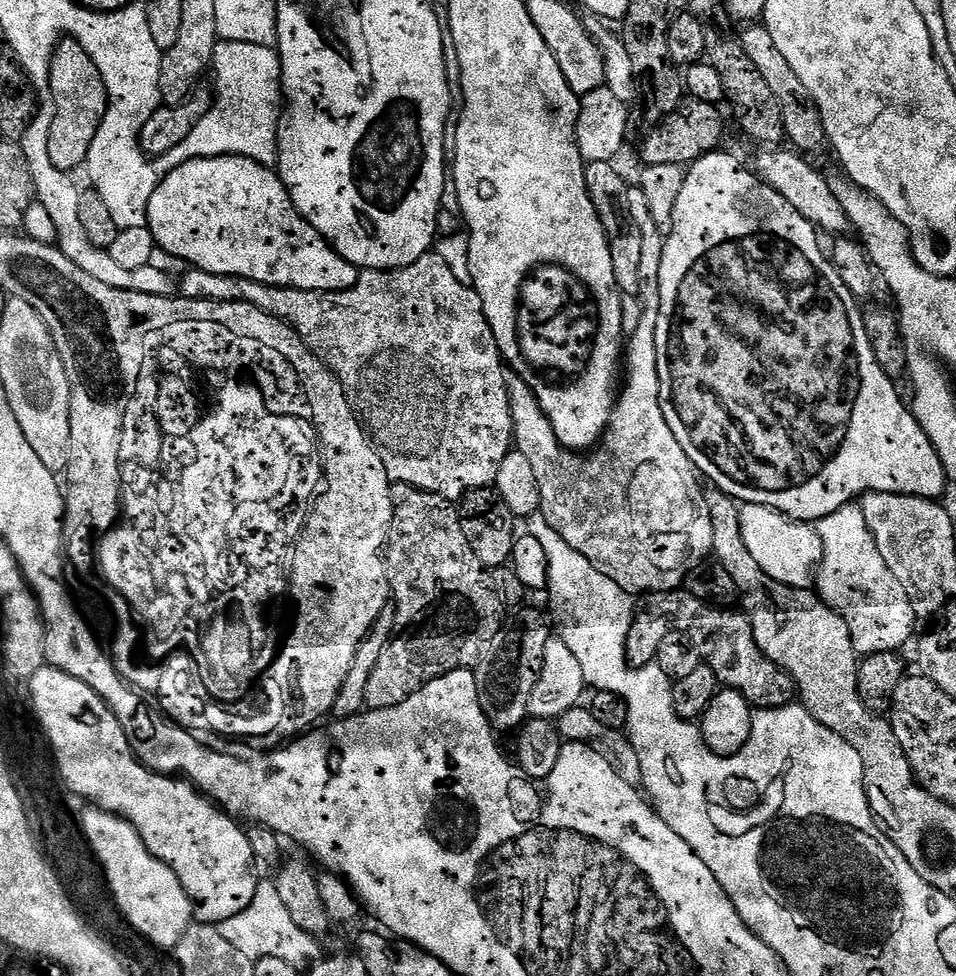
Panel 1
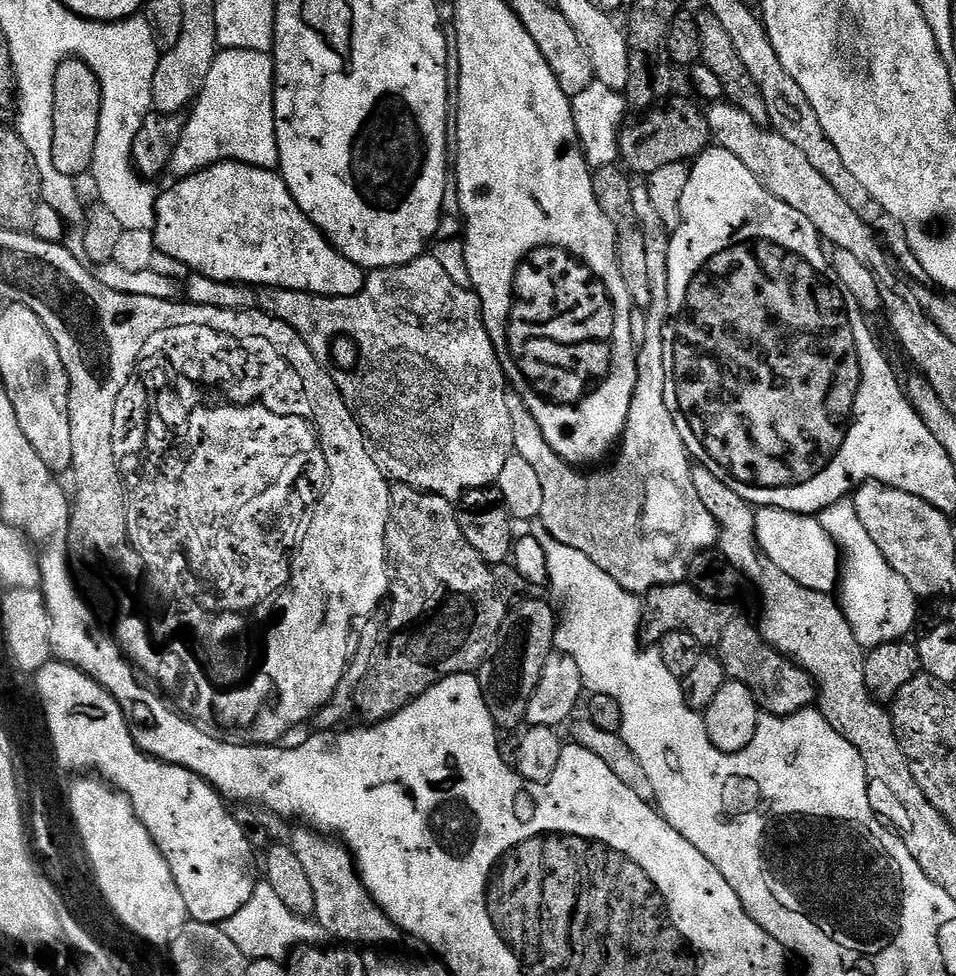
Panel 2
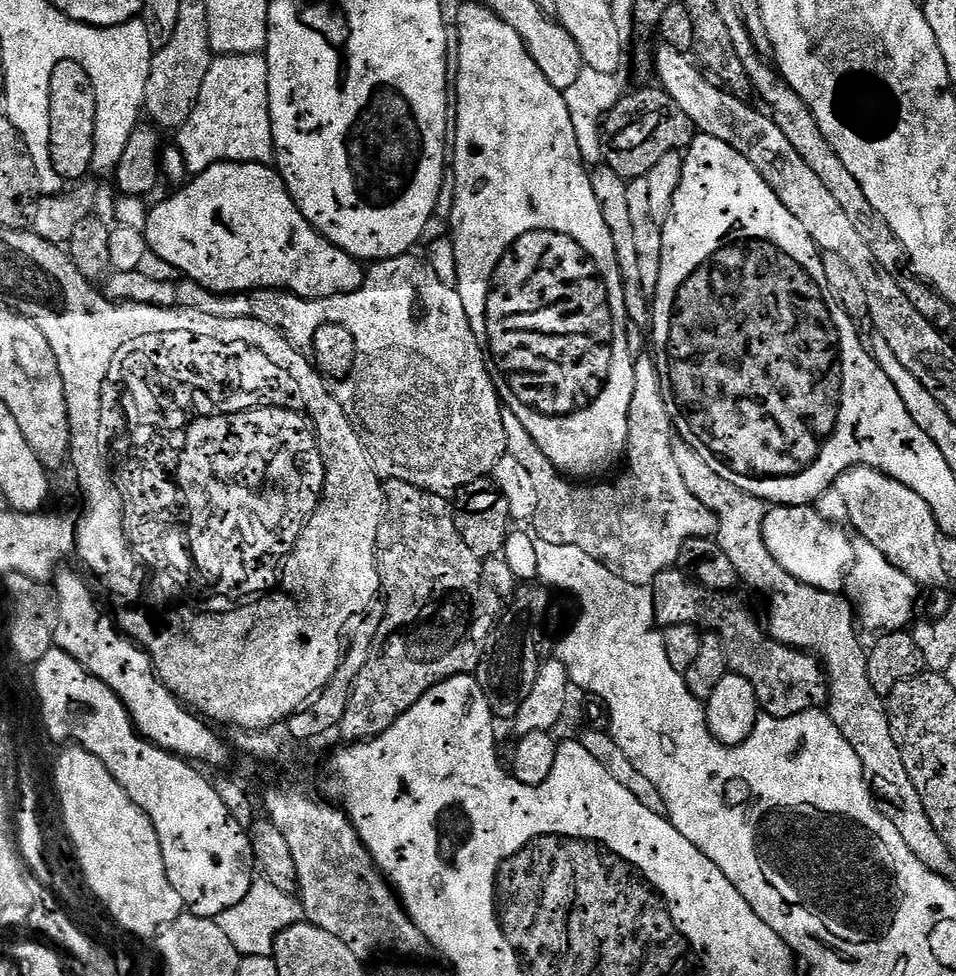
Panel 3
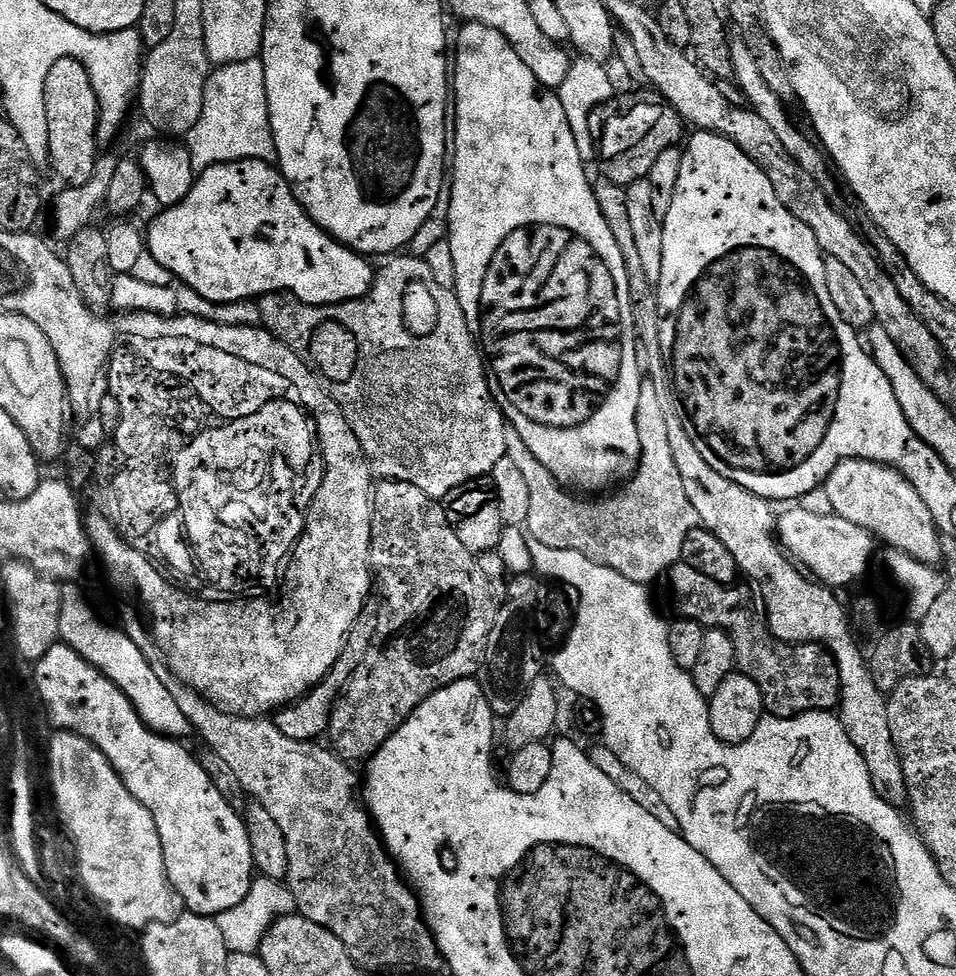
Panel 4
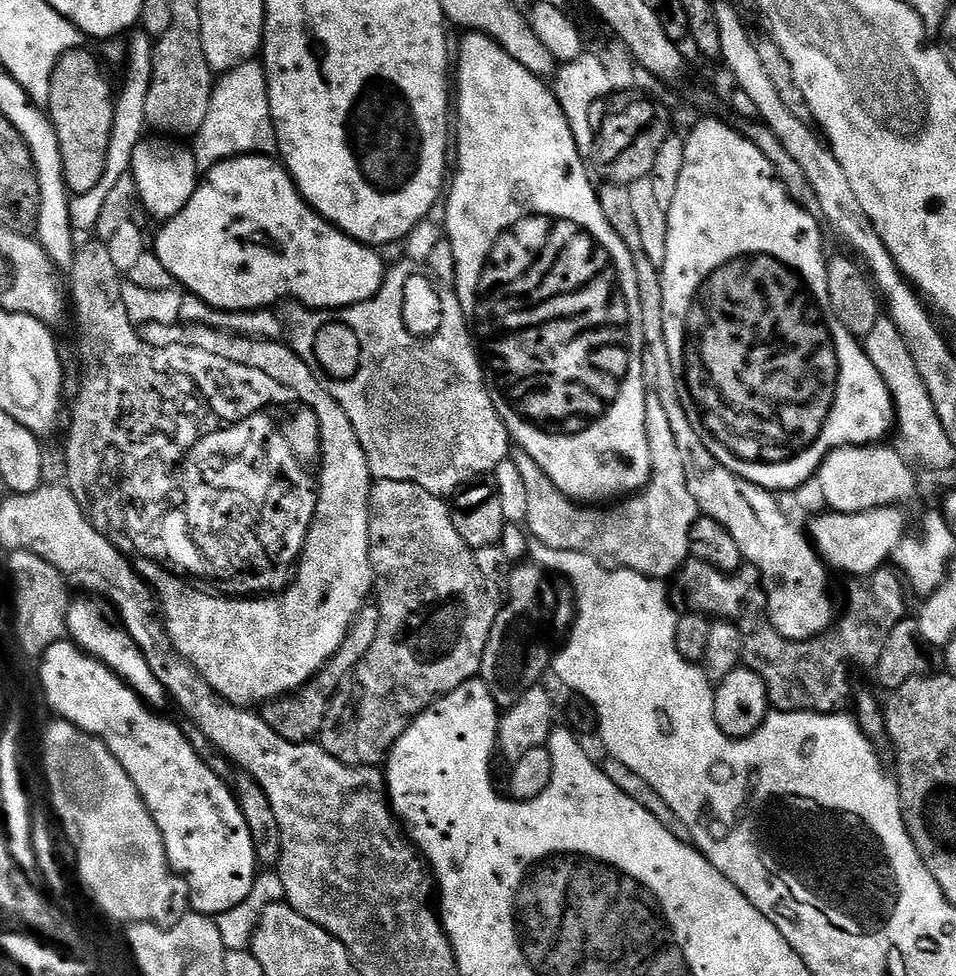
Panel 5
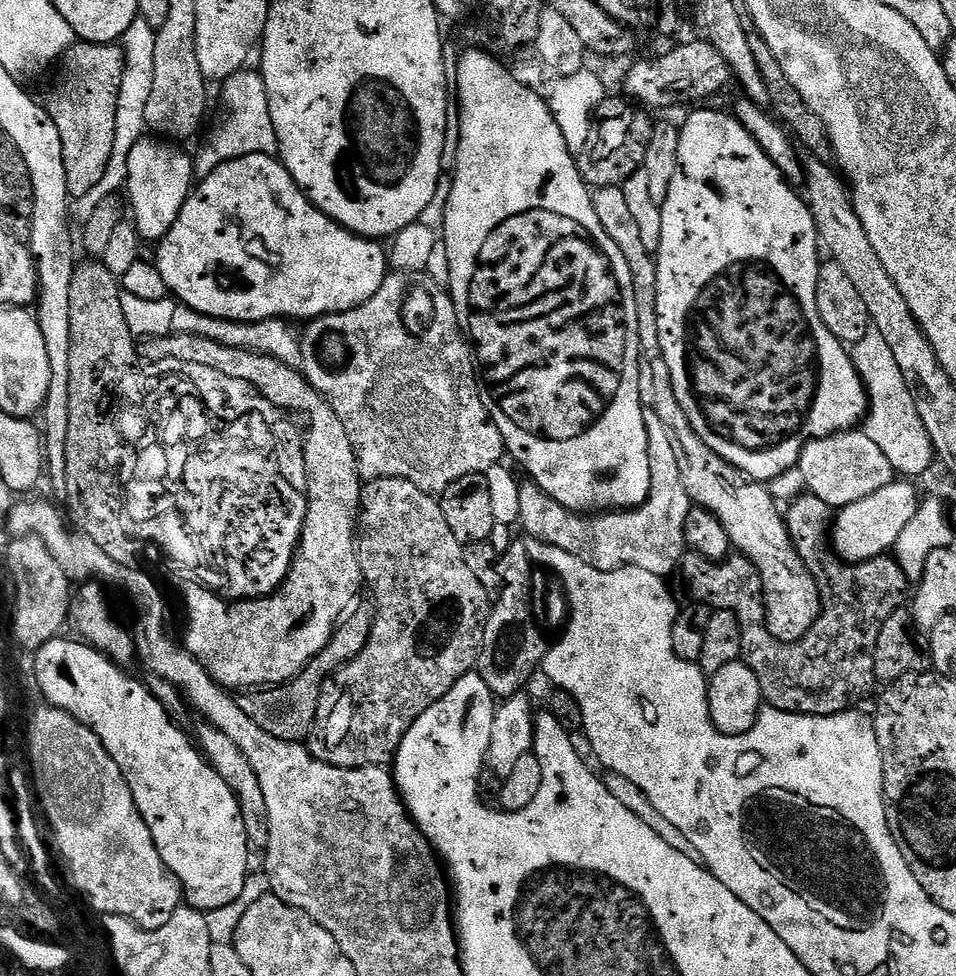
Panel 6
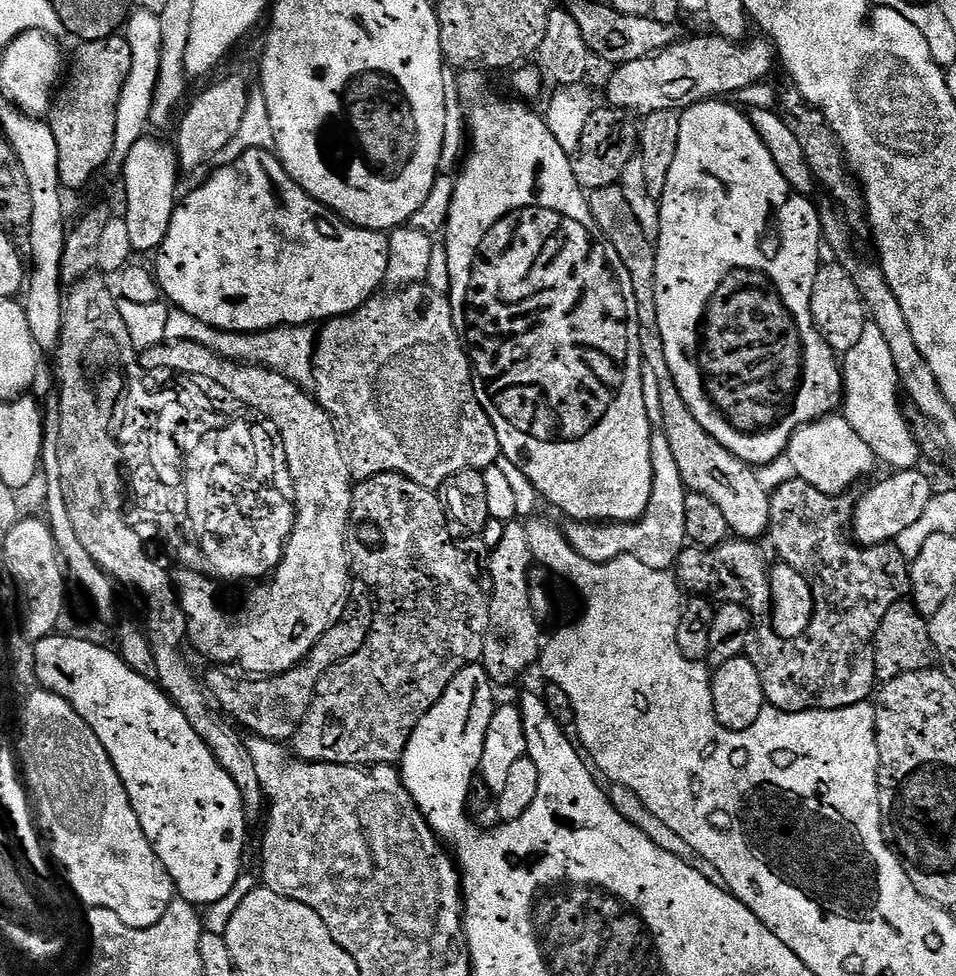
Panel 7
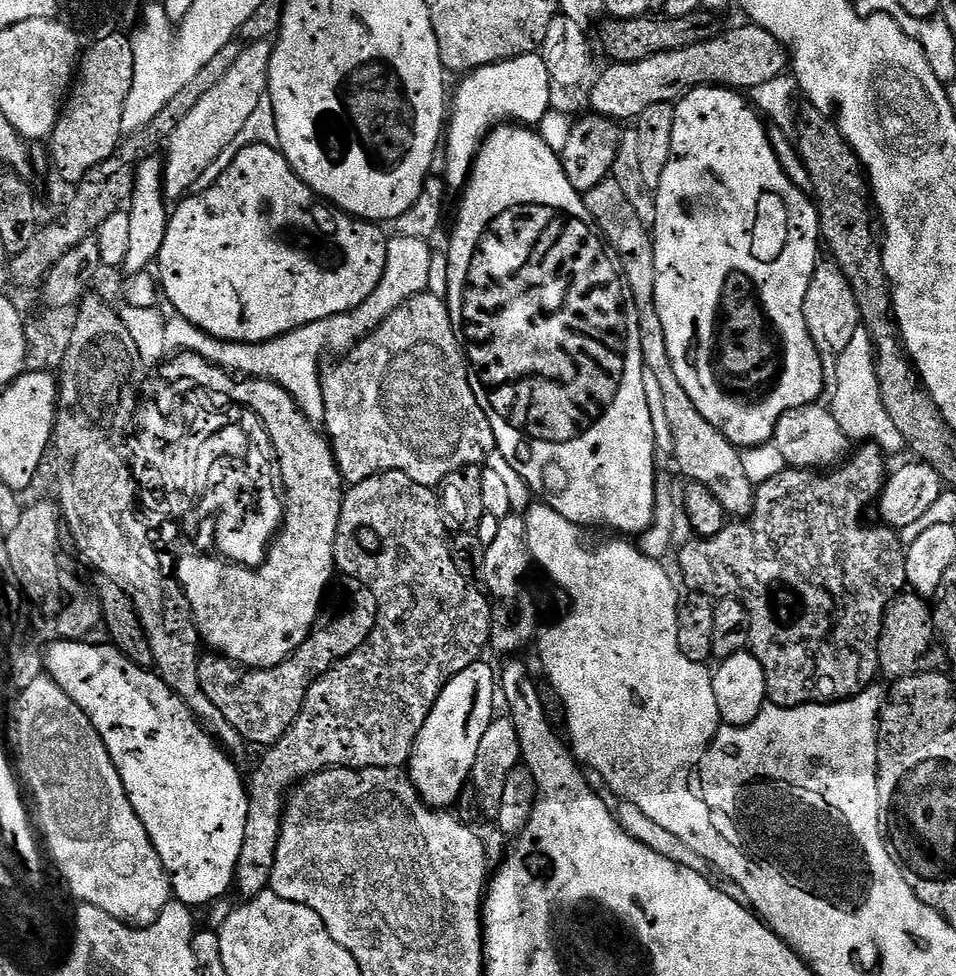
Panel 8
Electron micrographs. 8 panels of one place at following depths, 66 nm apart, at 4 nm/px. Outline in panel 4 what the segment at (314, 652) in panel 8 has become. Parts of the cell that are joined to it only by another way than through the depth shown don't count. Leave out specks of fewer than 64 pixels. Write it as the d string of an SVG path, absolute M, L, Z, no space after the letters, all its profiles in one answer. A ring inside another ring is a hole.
M369 598L364 604L362 614L348 632L348 638L344 641L342 654L338 654L338 662L334 662L334 666L326 674L326 678L322 678L322 682L318 682L313 686L295 704L287 704L285 708L281 708L275 713L275 726L278 730L282 730L282 734L286 734L286 738L294 738L294 742L306 742L307 740L316 742L327 733L330 726L330 718L334 714L336 703L340 700L342 693L344 693L344 687L350 682L354 670L358 670L362 658L366 658L366 650L372 645L380 610L381 605L375 599Z

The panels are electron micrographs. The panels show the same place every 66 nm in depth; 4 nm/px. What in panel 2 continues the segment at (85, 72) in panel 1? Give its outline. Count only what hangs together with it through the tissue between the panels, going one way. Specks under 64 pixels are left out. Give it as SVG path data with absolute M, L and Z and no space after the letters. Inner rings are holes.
M75 58L64 60L58 66L54 74L54 98L52 99L52 147L50 154L54 158L54 166L61 174L73 178L80 178L80 175L87 173L92 167L94 158L94 142L98 138L98 118L100 117L100 83L86 66L86 62Z

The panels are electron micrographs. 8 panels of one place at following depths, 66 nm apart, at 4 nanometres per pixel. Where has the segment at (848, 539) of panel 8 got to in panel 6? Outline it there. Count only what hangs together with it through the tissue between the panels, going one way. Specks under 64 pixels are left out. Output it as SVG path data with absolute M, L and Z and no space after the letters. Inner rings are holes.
M801 494L792 500L787 508L788 539L796 548L796 553L804 559L804 563L811 567L812 575L823 585L821 616L801 640L789 642L774 638L774 634L770 634L764 615L764 586L760 583L759 572L746 556L732 554L727 560L717 562L695 554L686 554L680 560L678 576L684 579L684 584L695 603L705 604L707 608L713 610L732 612L739 618L740 629L744 635L742 656L758 678L767 707L799 716L837 716L839 712L849 711L856 706L859 700L866 699L871 694L872 687L877 687L874 650L878 634L882 634L886 618L890 618L890 614L905 607L910 596L910 579L901 561L892 554L875 556L860 564L850 564L841 560L828 541L830 529L834 524L834 509L826 502L822 502L822 498Z

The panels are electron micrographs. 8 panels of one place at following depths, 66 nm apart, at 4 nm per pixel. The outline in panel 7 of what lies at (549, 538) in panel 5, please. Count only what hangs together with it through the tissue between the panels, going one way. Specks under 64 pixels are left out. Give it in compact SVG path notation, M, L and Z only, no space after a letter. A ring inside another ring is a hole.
M656 430L652 434L650 446L652 459L652 493L646 510L637 520L627 522L572 522L563 529L564 537L570 542L572 549L586 562L605 564L619 556L638 558L645 566L654 570L669 571L675 565L680 552L686 546L686 498L688 489L682 482L682 474L678 470L678 462L674 458L674 450L670 450L670 442L663 431Z

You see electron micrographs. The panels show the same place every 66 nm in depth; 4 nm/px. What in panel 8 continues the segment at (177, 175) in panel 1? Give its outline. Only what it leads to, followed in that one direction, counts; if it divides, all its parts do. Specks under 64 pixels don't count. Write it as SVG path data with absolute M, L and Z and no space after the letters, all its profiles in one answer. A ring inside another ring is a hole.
M261 144L246 146L246 150L242 150L242 154L238 154L238 158L230 162L230 166L226 166L226 174L222 174L222 178L218 178L218 182L214 182L210 190L189 195L171 209L166 238L162 242L162 250L158 257L158 265L160 264L158 284L162 289L163 299L168 299L172 303L171 311L175 315L186 318L206 334L219 340L229 340L239 344L264 344L275 336L292 332L310 322L341 316L343 312L352 312L357 306L364 304L366 298L370 298L370 294L378 286L386 266L389 237L384 236L380 228L383 227L379 223L353 219L348 213L341 212L340 209L321 200L310 190L310 186L306 186L306 182L302 182L302 178L298 178L298 174L279 148Z

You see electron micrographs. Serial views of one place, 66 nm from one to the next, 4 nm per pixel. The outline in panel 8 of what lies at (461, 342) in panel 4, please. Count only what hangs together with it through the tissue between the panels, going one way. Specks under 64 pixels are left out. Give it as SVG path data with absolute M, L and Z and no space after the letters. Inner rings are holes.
M429 291L419 292L414 298L407 300L398 310L394 310L394 314L390 314L390 318L381 322L364 339L359 340L354 347L348 349L341 360L344 360L341 364L334 365L329 372L327 369L321 375L320 385L324 398L324 419L322 422L325 427L328 426L326 432L330 437L332 453L336 456L336 465L345 485L351 486L358 482L366 482L366 478L377 476L383 472L401 472L410 478L414 478L414 482L435 489L446 478L446 474L454 474L454 470L458 470L462 466L483 465L484 459L488 455L491 457L496 452L494 430L490 430L490 422L482 410L479 398L476 396L474 380L470 375L470 365L460 339L456 336L454 326L450 322L446 300L432 296Z

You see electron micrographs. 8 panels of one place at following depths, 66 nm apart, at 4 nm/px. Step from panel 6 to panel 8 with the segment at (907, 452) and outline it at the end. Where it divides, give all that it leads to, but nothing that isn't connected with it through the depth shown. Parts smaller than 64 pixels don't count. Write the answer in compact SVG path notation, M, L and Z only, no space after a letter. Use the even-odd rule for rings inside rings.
M861 326L854 330L854 338L850 338L846 350L835 357L836 389L832 392L830 411L834 422L842 426L849 441L876 444L885 454L904 452L905 443L901 431L894 426L893 419L886 412L882 394L879 390L879 380L876 376L876 347L872 344L872 335L868 329Z

